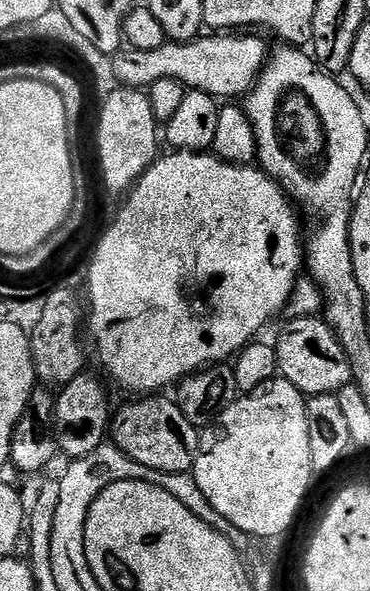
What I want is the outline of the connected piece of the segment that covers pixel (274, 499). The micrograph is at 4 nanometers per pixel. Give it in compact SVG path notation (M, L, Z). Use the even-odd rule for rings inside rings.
M276 377L266 387L228 403L210 427L202 428L193 474L210 510L258 539L279 539L295 523L311 487L307 399L289 380Z

